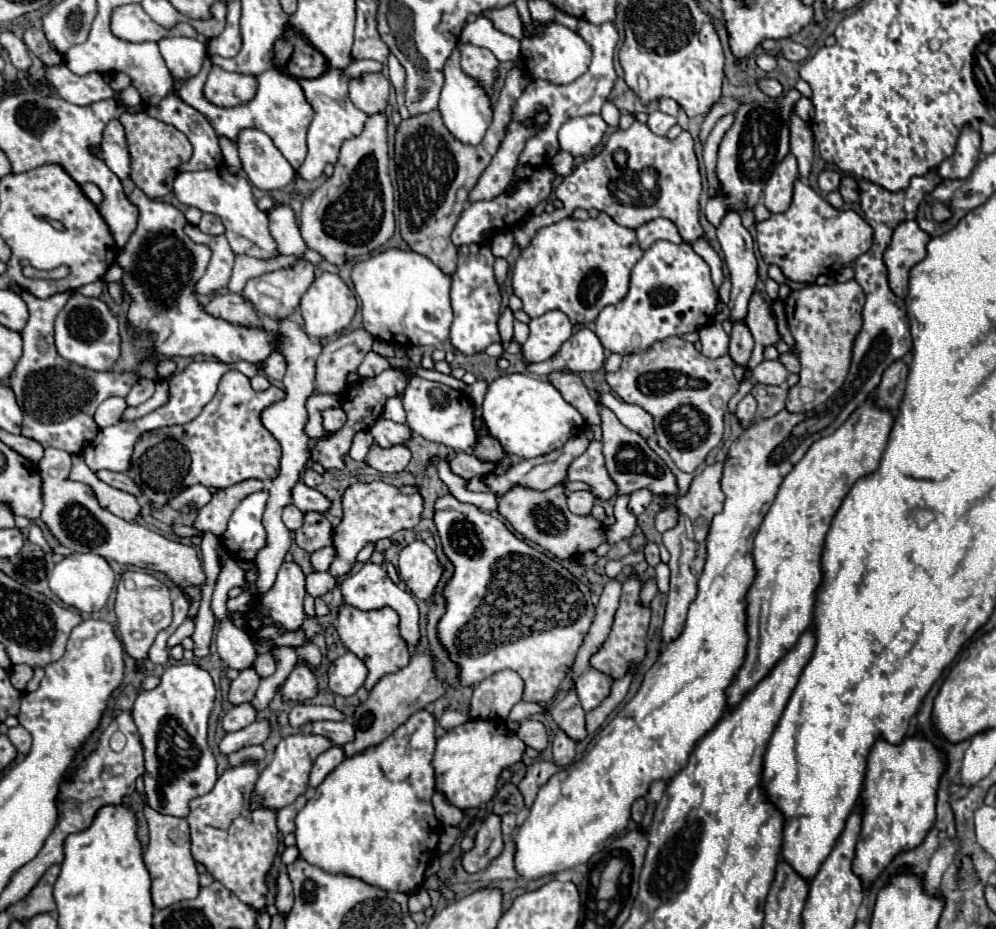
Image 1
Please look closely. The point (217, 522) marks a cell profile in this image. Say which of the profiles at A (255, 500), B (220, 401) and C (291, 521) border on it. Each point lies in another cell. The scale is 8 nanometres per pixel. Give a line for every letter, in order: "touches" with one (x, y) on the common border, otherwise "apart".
A: touches (235, 509)
B: touches (241, 481)
C: apart

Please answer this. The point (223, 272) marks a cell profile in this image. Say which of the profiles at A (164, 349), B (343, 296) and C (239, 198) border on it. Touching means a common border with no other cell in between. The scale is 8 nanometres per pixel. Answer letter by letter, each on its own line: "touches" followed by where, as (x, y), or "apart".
A: touches (198, 243)
B: apart
C: touches (229, 244)

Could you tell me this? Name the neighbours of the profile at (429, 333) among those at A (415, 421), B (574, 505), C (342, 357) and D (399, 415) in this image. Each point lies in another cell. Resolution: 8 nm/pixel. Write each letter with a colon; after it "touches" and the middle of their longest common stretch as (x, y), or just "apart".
A: apart
B: apart
C: touches (369, 332)
D: apart

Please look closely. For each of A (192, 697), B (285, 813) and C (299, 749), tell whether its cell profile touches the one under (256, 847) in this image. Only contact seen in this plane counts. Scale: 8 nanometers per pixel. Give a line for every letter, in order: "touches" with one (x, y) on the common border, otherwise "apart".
A: touches (200, 796)
B: touches (276, 822)
C: touches (251, 793)

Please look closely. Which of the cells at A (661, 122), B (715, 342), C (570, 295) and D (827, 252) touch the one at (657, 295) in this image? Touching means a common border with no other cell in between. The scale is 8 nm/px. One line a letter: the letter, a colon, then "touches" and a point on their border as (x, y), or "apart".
A: apart
B: touches (704, 324)
C: touches (625, 295)
D: apart

